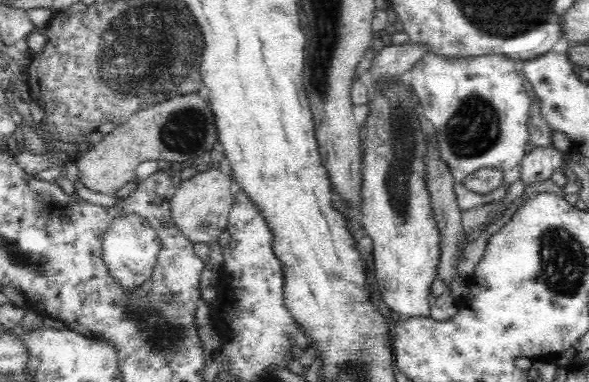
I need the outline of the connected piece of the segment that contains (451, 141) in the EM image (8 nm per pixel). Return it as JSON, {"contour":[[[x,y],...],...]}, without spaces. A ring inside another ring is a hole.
{"contour":[[[429,52],[410,66],[405,78],[415,91],[415,97],[421,105],[423,117],[433,124],[435,134],[441,147],[441,158],[448,165],[454,180],[456,201],[461,212],[481,208],[487,204],[497,203],[507,194],[511,184],[520,179],[523,157],[526,155],[525,146],[529,140],[528,120],[532,98],[525,88],[525,78],[515,62],[501,54],[475,56],[473,58],[443,58]],[[480,169],[497,169],[503,172],[501,185],[483,195],[468,190],[463,180]]]}

